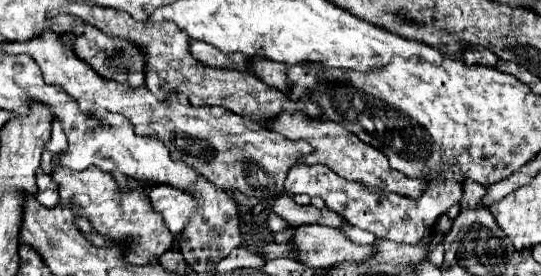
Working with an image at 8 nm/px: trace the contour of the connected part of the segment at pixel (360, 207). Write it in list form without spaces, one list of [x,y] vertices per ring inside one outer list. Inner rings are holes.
[[[296,164],[288,172],[286,192],[288,194],[320,196],[330,210],[342,214],[348,220],[348,224],[352,224],[352,226],[374,232],[376,236],[380,236],[384,240],[402,242],[402,244],[418,244],[418,240],[424,240],[426,236],[430,236],[430,232],[436,226],[436,220],[450,206],[460,202],[462,186],[458,182],[432,182],[422,198],[410,200],[410,198],[406,198],[406,196],[402,198],[398,194],[378,194],[374,190],[368,190],[362,184],[342,180],[338,174],[334,174],[324,164]]]

